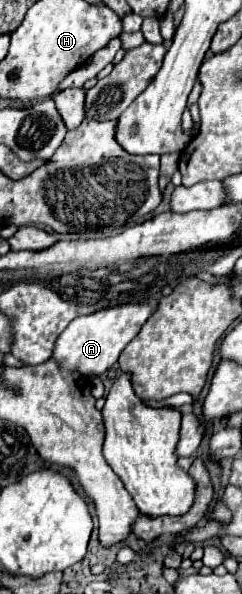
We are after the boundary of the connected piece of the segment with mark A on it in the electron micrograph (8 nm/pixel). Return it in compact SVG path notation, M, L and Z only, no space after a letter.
M128 302L120 306L112 306L88 316L80 316L68 324L68 328L60 334L54 348L54 358L60 366L68 370L76 370L80 374L104 374L120 356L120 352L138 336L144 322L150 318L152 306L148 302Z

